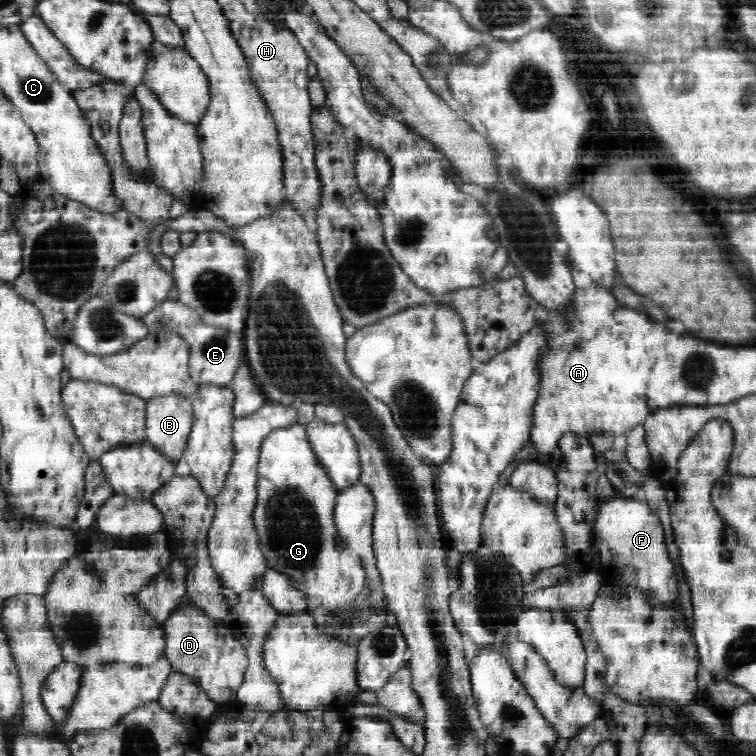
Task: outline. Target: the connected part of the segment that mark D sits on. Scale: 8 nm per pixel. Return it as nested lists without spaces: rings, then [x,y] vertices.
[[[186,602],[164,622],[162,635],[174,672],[188,676],[217,706],[236,701],[249,665],[248,653],[233,633],[223,628],[221,619],[209,617]]]

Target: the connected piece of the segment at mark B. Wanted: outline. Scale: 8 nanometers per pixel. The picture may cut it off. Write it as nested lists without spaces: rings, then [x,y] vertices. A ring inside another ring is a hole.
[[[164,396],[147,401],[147,436],[149,443],[160,455],[172,464],[180,464],[187,450],[193,428],[195,414],[188,399],[184,396]]]

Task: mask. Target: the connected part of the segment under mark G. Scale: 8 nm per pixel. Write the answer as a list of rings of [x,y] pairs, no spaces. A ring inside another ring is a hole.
[[[294,422],[270,430],[260,442],[257,460],[257,501],[253,512],[253,525],[258,545],[267,568],[286,575],[296,590],[305,598],[305,612],[315,622],[315,627],[325,636],[345,646],[358,644],[369,632],[386,624],[385,609],[372,609],[372,622],[356,622],[352,628],[333,626],[329,622],[329,612],[337,606],[352,604],[353,598],[362,588],[365,572],[360,560],[342,560],[346,554],[345,543],[341,540],[333,521],[333,506],[339,490],[334,489],[328,477],[317,463],[308,443],[306,426]]]

